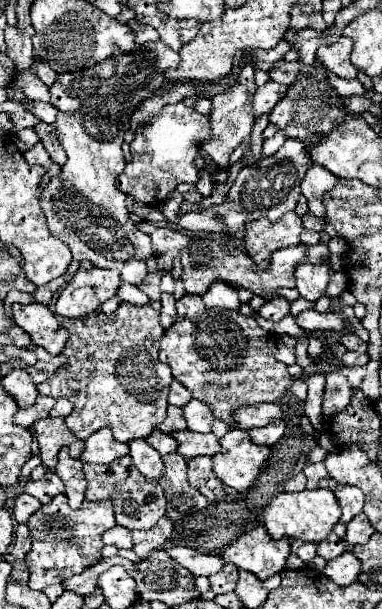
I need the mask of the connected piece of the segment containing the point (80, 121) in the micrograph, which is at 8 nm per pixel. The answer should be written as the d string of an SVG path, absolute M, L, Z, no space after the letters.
M146 43L116 61L116 73L96 95L84 101L74 113L58 113L56 135L64 147L68 161L62 165L60 177L52 179L42 191L40 203L48 217L48 229L60 237L78 261L92 261L96 267L120 269L126 283L140 285L146 279L146 259L152 257L152 241L136 229L124 207L124 193L116 189L116 177L124 171L122 141L128 131L132 109L150 97L164 81L164 71L176 67L180 57L164 43Z

